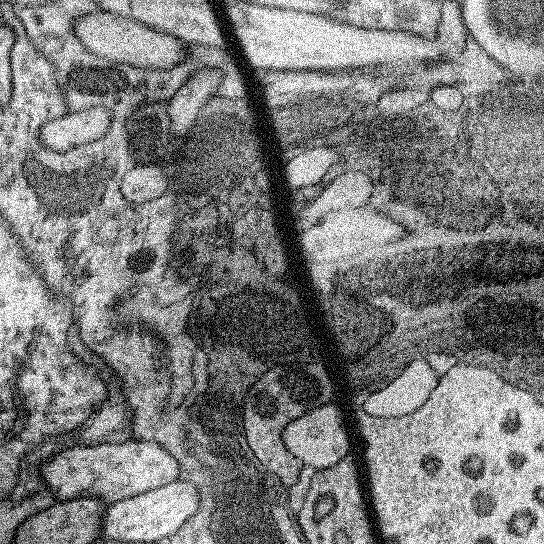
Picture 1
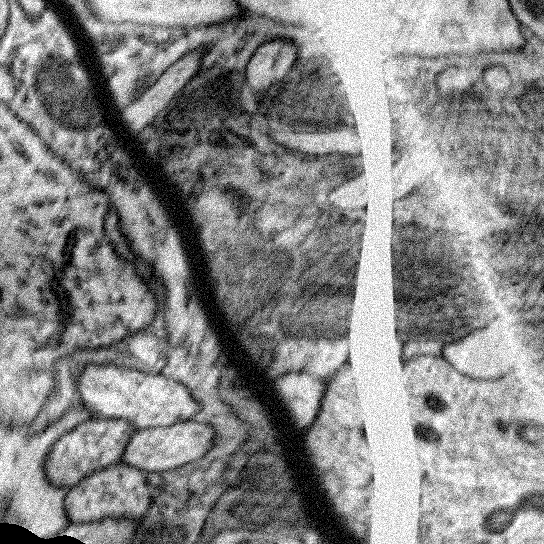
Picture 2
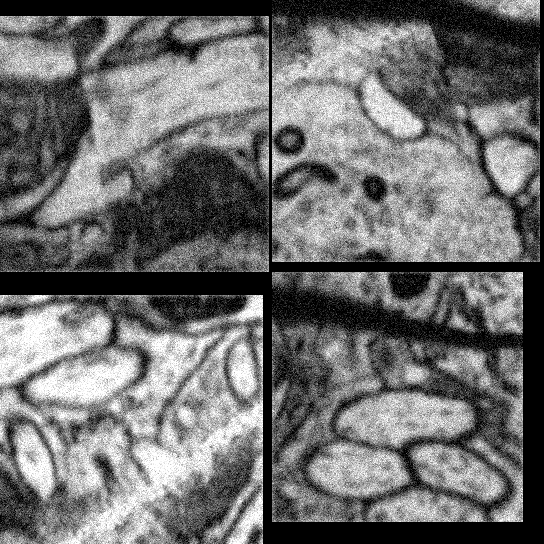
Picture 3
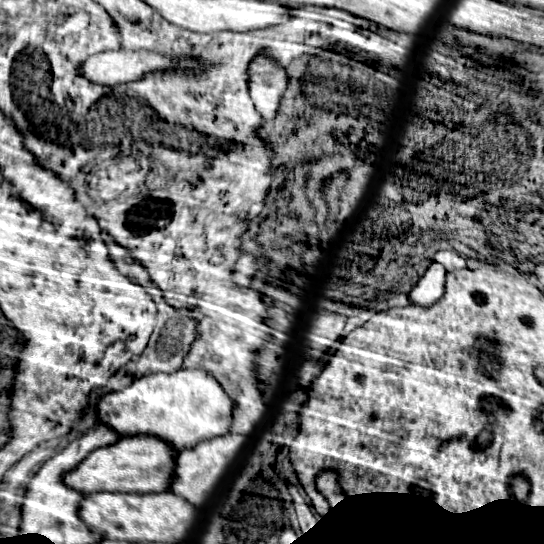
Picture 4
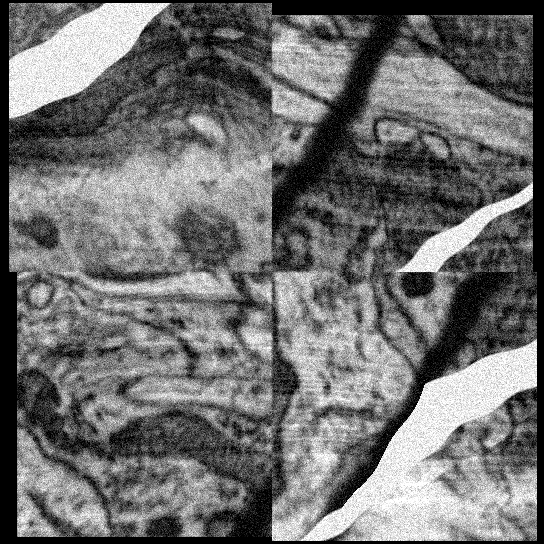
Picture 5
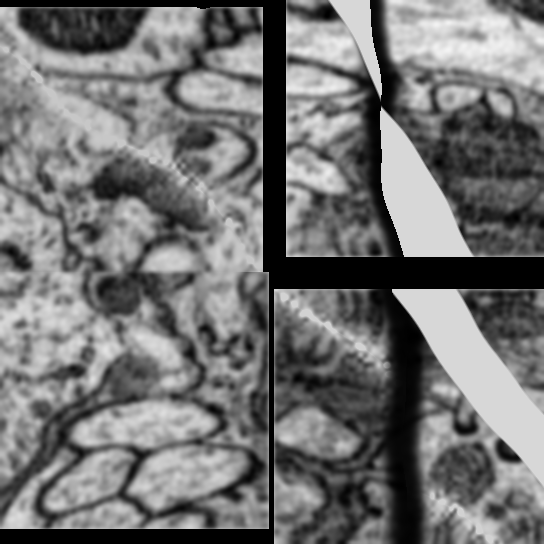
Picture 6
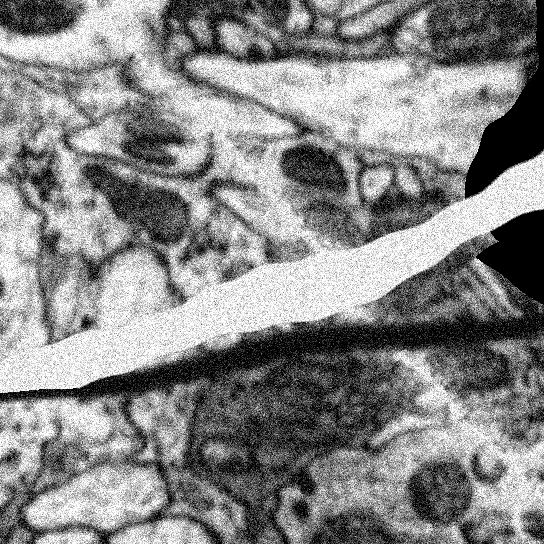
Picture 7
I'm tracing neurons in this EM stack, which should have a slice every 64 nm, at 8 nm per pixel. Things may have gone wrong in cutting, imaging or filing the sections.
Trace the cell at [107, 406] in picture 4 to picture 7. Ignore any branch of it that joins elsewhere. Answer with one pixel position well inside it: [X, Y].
[107, 498]

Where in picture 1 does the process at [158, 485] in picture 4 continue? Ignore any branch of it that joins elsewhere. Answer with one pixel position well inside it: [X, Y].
[45, 537]

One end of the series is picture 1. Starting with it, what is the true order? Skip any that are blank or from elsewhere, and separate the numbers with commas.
1, 2, 3, 4, 5, 6, 7

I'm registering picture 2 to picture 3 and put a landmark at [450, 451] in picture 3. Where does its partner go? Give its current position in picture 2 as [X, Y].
[109, 423]

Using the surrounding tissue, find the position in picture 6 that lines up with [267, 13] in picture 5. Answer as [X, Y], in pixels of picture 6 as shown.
[533, 234]

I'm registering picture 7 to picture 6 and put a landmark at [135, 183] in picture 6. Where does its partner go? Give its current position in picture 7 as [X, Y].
[100, 186]

